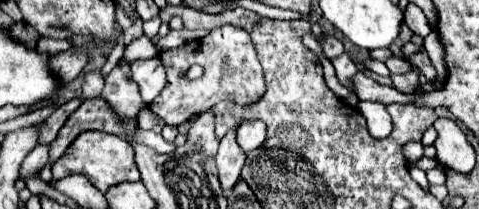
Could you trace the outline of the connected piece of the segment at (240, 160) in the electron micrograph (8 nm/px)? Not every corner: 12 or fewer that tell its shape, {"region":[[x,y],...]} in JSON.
{"region":[[235,129],[219,143],[215,163],[225,193],[239,181],[245,153]]}

